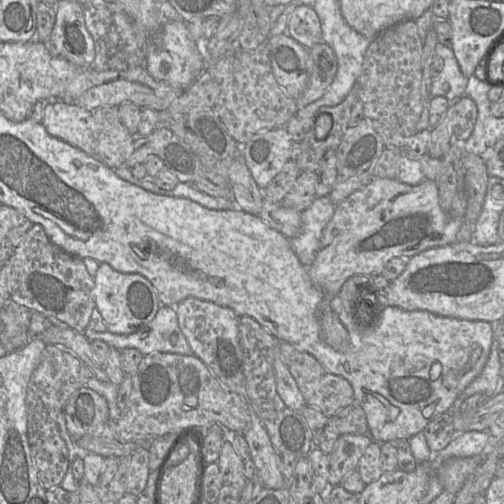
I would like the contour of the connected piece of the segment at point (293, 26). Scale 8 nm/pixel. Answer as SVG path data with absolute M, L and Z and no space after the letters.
M307 5L295 6L288 17L286 33L307 49L322 42L321 23L316 11Z

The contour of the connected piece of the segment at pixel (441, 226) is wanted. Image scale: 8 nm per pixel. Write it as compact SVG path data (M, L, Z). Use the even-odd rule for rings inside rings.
M372 177L367 186L353 192L338 203L333 217L323 231L317 255L312 265L308 267L310 279L325 294L325 302L319 313L322 340L340 352L346 352L350 347L349 333L338 314L330 306L330 301L339 294L343 284L350 277L381 275L392 258L401 257L408 261L412 256L427 249L451 244L445 236L445 226L448 220L449 216L440 206L438 186L429 179L411 186L396 179Z

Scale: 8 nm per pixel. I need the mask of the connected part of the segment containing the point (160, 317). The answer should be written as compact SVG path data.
M161 306L147 326L132 334L95 332L88 328L83 333L89 341L100 340L117 350L134 348L144 356L153 353L193 355L186 337L179 328L177 314L173 307L169 306Z

